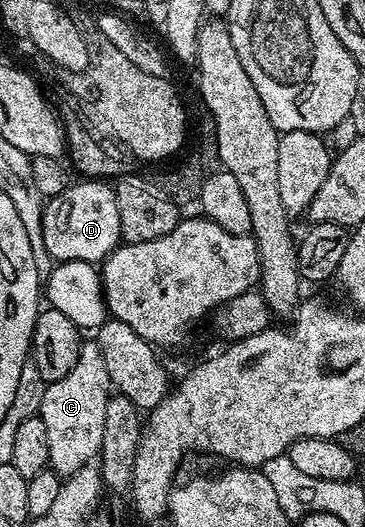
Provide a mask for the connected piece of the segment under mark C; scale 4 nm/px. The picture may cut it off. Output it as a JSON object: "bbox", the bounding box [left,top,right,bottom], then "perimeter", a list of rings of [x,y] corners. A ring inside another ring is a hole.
{"bbox":[39,341,111,479],"perimeter":[[[82,341],[79,360],[75,368],[71,368],[71,372],[67,372],[63,380],[55,380],[46,385],[39,415],[43,420],[43,425],[47,428],[47,452],[50,467],[61,475],[62,479],[73,477],[100,455],[103,444],[103,415],[107,412],[110,397],[111,383],[107,372],[107,360],[103,360],[103,352],[97,347],[96,341]]]}

